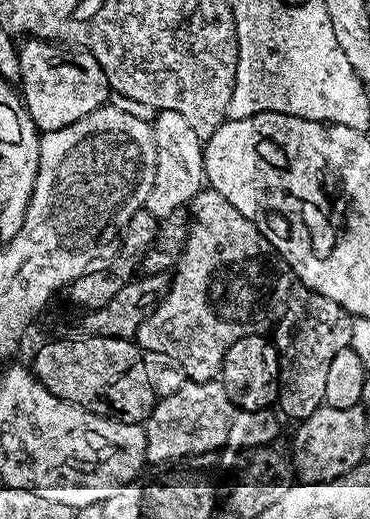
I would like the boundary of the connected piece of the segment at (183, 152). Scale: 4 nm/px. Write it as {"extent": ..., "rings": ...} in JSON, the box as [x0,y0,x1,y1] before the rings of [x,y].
{"extent":[144,110,203,218],"rings":[[[160,110],[151,120],[151,151],[155,154],[155,180],[144,208],[152,216],[169,218],[182,211],[203,187],[203,141],[181,115],[175,114],[175,110]]]}

